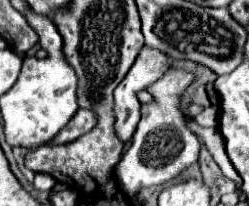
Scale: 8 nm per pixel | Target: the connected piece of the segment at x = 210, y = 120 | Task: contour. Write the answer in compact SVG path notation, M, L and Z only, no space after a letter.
M210 105L194 119L202 127L216 127L219 123L219 109Z

